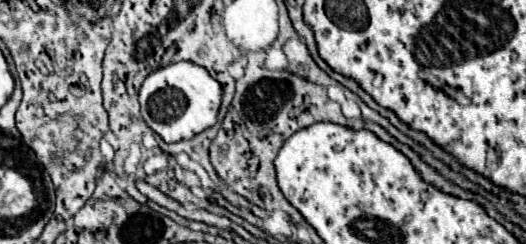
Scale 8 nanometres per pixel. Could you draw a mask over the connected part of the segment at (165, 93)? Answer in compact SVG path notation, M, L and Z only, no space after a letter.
M176 62L152 72L140 92L140 114L144 122L168 144L190 140L196 134L216 124L218 108L222 102L220 84L206 72L206 68L192 62Z

